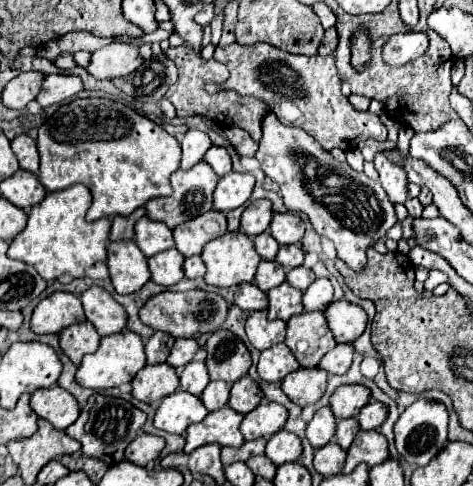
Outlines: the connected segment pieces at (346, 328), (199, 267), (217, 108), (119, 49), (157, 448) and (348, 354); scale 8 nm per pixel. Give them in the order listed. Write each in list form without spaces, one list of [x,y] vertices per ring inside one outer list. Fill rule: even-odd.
[[[346,299],[332,301],[330,307],[324,311],[328,325],[334,333],[336,343],[352,343],[356,341],[366,329],[366,311]]]
[[[194,255],[194,257],[186,257],[186,261],[184,261],[184,275],[186,275],[188,279],[202,277],[204,271],[206,271],[206,265],[202,263],[202,259],[200,259],[198,255]]]
[[[170,47],[166,51],[166,57],[172,59],[178,67],[178,81],[176,85],[172,85],[166,93],[166,99],[176,107],[178,111],[178,117],[192,117],[192,115],[210,115],[222,129],[224,127],[230,127],[230,125],[236,125],[236,127],[242,127],[244,131],[250,133],[250,137],[260,143],[260,137],[262,137],[262,115],[266,115],[266,111],[272,111],[266,103],[262,103],[262,99],[256,99],[256,97],[242,97],[234,91],[222,91],[222,93],[216,93],[216,95],[208,95],[204,91],[204,83],[206,81],[226,81],[228,79],[228,67],[224,67],[222,63],[210,59],[210,61],[204,61],[192,47]]]
[[[108,43],[96,51],[92,51],[90,65],[86,71],[96,79],[114,79],[126,77],[142,65],[142,57],[138,47],[124,43]]]
[[[140,433],[134,441],[128,443],[128,447],[124,451],[124,459],[134,465],[146,465],[146,463],[154,461],[162,449],[164,449],[162,437],[156,437],[150,433]]]
[[[336,345],[332,351],[328,351],[320,359],[318,367],[328,371],[330,375],[342,375],[342,373],[346,373],[350,369],[352,355],[354,355],[354,347],[352,345]]]

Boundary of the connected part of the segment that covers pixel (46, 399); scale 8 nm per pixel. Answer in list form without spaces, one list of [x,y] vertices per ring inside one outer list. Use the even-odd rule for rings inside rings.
[[[58,385],[34,391],[30,397],[30,407],[38,417],[50,421],[50,425],[58,431],[70,427],[80,415],[78,401]]]

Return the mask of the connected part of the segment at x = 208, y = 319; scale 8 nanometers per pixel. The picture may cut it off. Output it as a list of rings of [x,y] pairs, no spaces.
[[[184,291],[184,293],[158,293],[150,297],[142,309],[140,309],[140,321],[156,331],[166,331],[172,337],[200,337],[202,333],[210,333],[218,329],[228,313],[226,301],[218,293],[208,293],[208,291]]]

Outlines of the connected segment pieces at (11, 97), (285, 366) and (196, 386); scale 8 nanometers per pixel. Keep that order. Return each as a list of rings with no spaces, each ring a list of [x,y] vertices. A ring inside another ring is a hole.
[[[28,71],[14,77],[2,91],[2,103],[8,109],[24,109],[40,91],[44,75],[38,71]]]
[[[278,343],[266,351],[260,353],[260,361],[258,361],[258,375],[264,381],[282,381],[288,373],[300,369],[296,357],[292,355],[292,351],[284,345]]]
[[[188,363],[182,371],[180,371],[180,389],[192,395],[202,395],[202,391],[206,389],[206,385],[210,383],[208,379],[208,369],[204,363]]]

